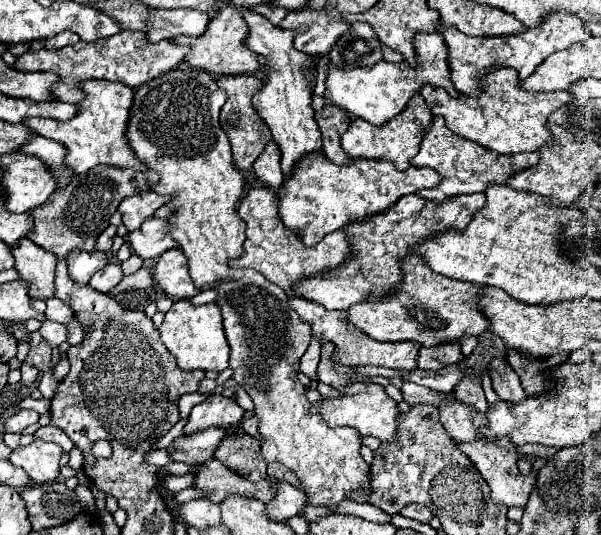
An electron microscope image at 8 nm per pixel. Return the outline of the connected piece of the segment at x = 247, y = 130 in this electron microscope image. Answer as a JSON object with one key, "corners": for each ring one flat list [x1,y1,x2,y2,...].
{"corners":[[233,75,233,77,219,77,217,83,227,91,227,103,221,107,221,129,227,133,231,141,233,163,239,169,251,169,261,149,271,141,271,133,265,121,257,115,257,111,251,105,251,97,255,91,263,87,263,81,253,75]]}

